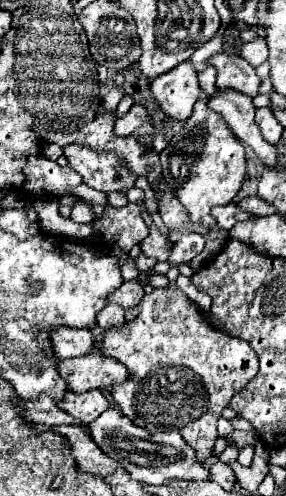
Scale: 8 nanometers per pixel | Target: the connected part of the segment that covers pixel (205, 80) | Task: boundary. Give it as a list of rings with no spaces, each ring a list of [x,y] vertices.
[[[208,66],[198,74],[198,79],[205,96],[211,96],[216,92],[216,69],[214,67]]]

